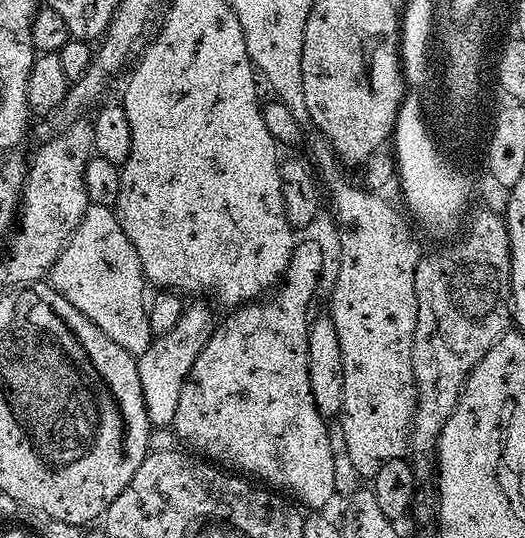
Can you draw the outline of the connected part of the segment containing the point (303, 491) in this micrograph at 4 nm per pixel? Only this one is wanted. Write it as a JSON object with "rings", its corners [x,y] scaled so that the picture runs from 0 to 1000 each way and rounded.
{"rings":[[[583,444],[577,452],[573,446],[562,457],[545,509],[537,513],[520,546],[444,572],[432,584],[438,587],[425,600],[421,595],[410,606],[404,626],[396,626],[396,641],[389,641],[389,649],[381,649],[381,664],[373,664],[373,678],[366,678],[366,693],[358,693],[350,723],[343,723],[343,745],[335,751],[335,775],[328,788],[328,801],[333,801],[356,823],[352,829],[364,840],[375,842],[383,851],[425,872],[459,879],[463,885],[490,894],[493,900],[550,924],[554,929],[566,931],[577,944],[590,942],[583,946],[621,946],[621,941],[629,935],[629,926],[636,920],[636,831],[629,825],[627,805],[621,803],[623,781],[613,777],[613,770],[608,768],[594,745],[594,716],[587,708],[587,619],[594,599],[590,561],[598,556],[598,539],[606,533],[606,517],[613,511],[613,494],[619,489],[621,474],[613,468],[613,459],[602,446]]]}

